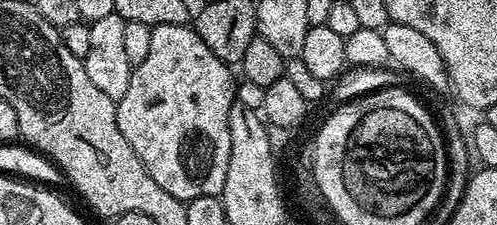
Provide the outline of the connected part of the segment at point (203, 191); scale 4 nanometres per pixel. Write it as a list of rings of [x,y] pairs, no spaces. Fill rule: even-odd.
[[[156,25],[150,28],[150,32],[152,33],[152,41],[149,52],[144,56],[144,61],[140,61],[140,65],[134,68],[128,90],[124,93],[124,97],[117,100],[116,103],[120,133],[124,133],[124,141],[128,141],[128,145],[132,145],[132,149],[136,149],[136,157],[140,157],[140,161],[148,169],[152,181],[156,181],[156,185],[160,185],[160,189],[164,189],[164,193],[183,201],[208,197],[209,195],[221,196],[224,181],[228,177],[228,157],[230,156],[228,113],[231,105],[236,102],[236,79],[230,76],[231,68],[228,64],[220,61],[220,57],[216,57],[216,53],[212,53],[212,49],[208,49],[208,45],[204,45],[204,41],[200,41],[200,37],[194,32],[193,26]]]

